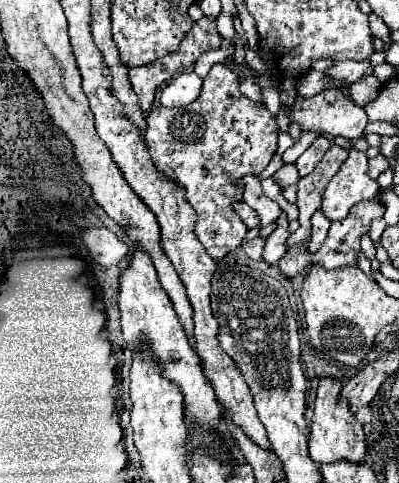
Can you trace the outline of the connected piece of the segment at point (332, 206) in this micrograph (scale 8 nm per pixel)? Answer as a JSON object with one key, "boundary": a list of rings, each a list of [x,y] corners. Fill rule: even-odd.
{"boundary":[[[349,150],[343,166],[329,180],[323,192],[323,214],[333,222],[343,220],[353,204],[373,198],[379,192],[377,180],[367,174],[367,160],[365,152]]]}

